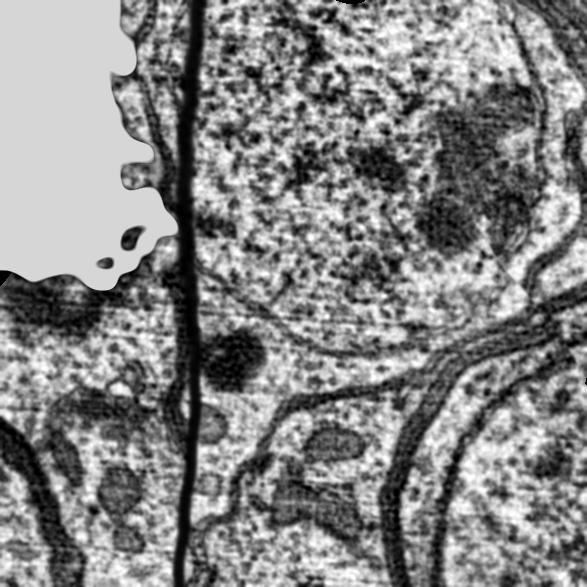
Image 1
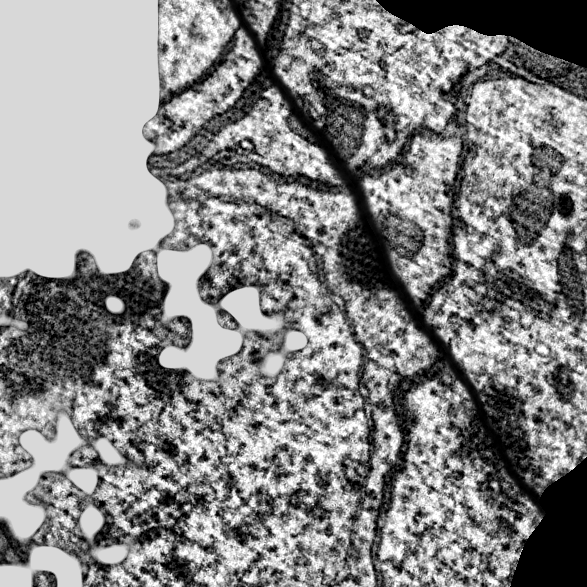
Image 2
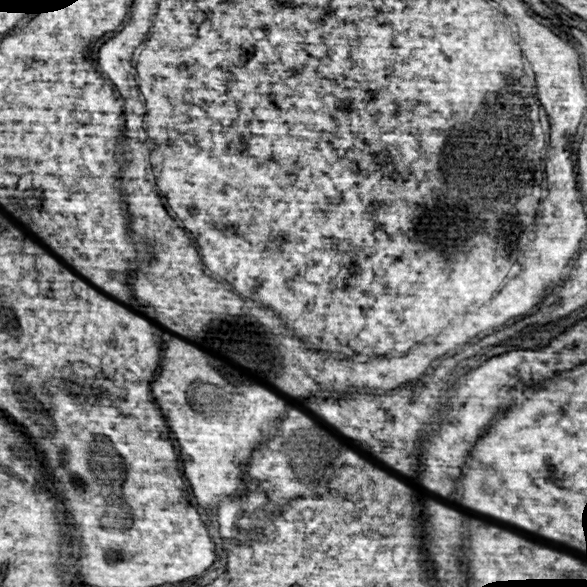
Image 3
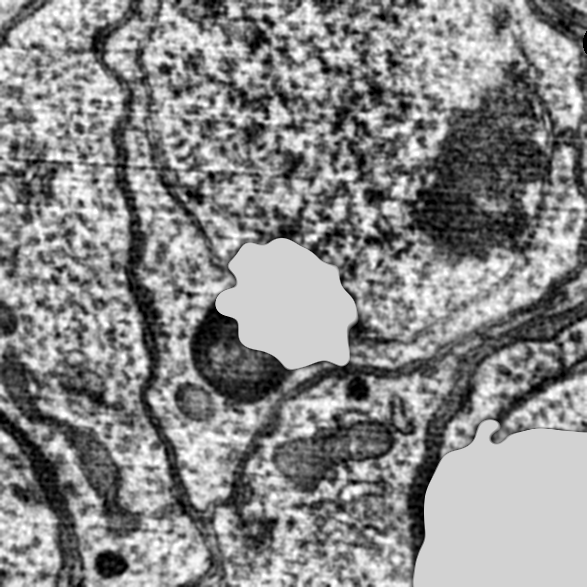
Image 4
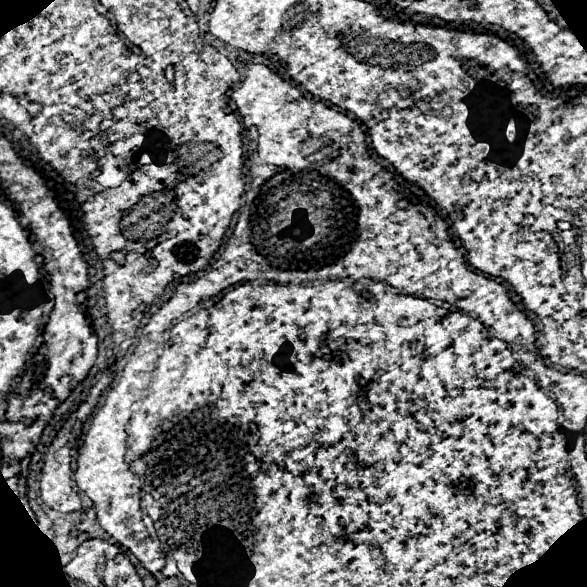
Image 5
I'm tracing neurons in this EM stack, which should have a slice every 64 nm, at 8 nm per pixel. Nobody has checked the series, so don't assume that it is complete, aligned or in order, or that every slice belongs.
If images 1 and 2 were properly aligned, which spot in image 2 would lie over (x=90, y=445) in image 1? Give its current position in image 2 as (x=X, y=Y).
(x=541, y=262)

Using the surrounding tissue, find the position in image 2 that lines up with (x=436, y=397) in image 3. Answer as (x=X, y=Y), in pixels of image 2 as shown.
(x=203, y=143)

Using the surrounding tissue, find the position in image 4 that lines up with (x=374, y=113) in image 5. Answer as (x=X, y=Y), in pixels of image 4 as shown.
(x=125, y=396)

